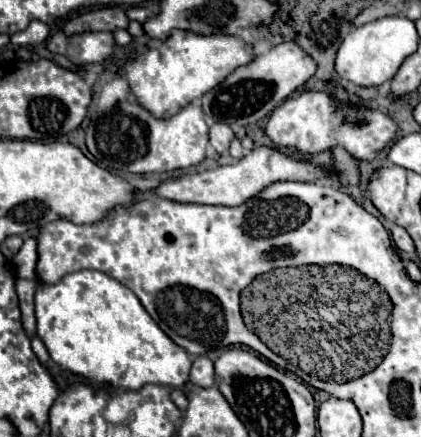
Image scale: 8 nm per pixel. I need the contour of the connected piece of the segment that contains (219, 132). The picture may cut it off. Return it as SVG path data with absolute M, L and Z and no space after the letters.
M213 123L209 129L209 139L211 139L211 145L215 147L217 153L227 151L233 137L235 137L235 133L231 131L231 127L227 123Z

